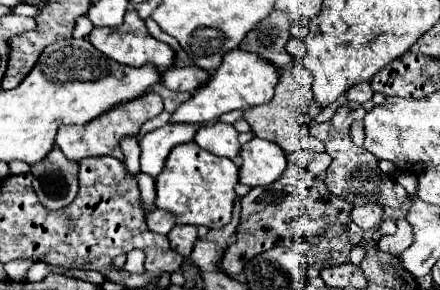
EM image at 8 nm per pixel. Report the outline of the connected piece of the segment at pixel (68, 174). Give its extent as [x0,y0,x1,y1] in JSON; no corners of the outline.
[30,146,78,210]

